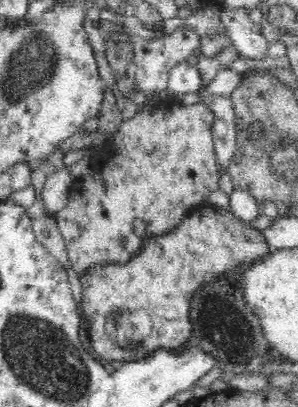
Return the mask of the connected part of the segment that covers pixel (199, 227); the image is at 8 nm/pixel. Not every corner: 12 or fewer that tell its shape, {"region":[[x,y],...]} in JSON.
{"region":[[209,204],[79,274],[91,350],[133,363],[189,338],[189,294],[266,255]]}

